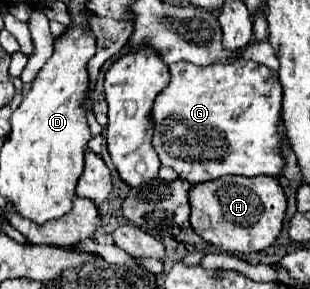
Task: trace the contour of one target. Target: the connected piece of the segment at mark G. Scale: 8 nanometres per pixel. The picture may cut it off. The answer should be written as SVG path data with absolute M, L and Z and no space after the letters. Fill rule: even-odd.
M244 58L236 60L234 64L214 64L208 68L198 68L190 62L178 62L170 66L170 74L170 84L156 96L152 106L154 148L164 166L174 168L178 176L190 184L216 180L226 174L280 176L284 158L276 126L282 108L282 88L266 66Z

